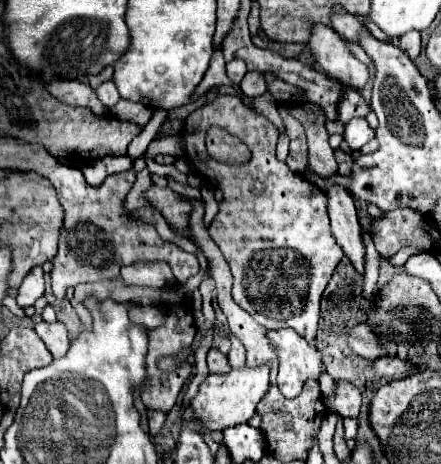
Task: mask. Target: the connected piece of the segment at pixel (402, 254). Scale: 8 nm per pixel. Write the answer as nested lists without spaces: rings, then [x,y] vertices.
[[[402,248],[396,256],[392,256],[392,258],[390,258],[390,264],[392,264],[392,266],[396,266],[396,268],[402,268],[402,266],[404,266],[404,262],[406,262],[412,254],[418,254],[418,250],[416,250],[416,248]]]

